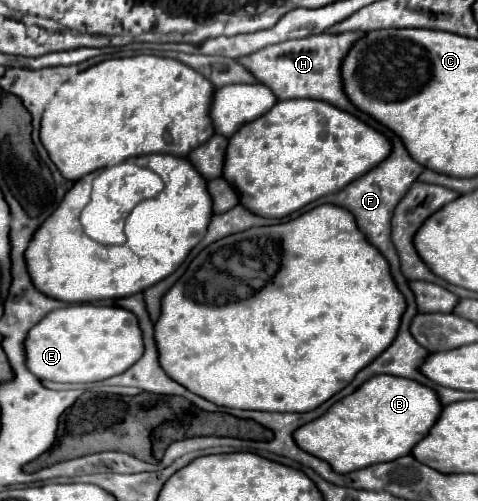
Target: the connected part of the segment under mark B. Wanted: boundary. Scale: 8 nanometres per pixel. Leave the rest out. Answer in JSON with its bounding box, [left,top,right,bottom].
[293,376,443,474]

